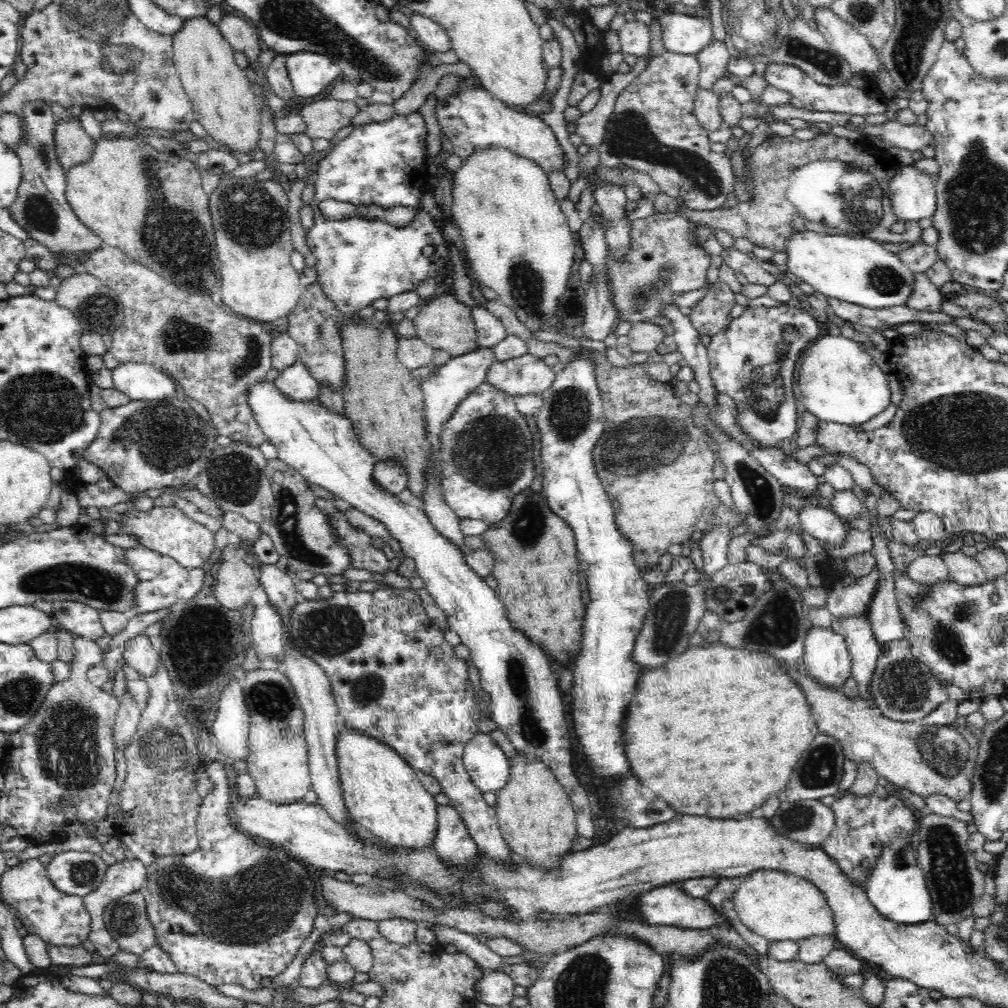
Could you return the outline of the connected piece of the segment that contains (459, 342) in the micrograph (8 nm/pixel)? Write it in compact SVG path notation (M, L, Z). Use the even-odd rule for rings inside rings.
M448 288L441 289L426 303L412 320L416 327L416 336L427 342L434 349L441 349L450 355L458 357L470 351L477 350L476 321L472 317L471 307L454 297L454 292Z

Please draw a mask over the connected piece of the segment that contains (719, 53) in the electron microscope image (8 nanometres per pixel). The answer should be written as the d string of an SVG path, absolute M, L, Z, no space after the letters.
M714 39L706 48L698 51L695 57L701 66L698 88L712 89L712 85L727 70L732 56L724 41Z

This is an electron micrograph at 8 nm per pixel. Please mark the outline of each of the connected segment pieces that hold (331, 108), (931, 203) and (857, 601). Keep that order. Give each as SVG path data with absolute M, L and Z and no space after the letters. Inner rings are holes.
M330 98L306 103L304 106L301 105L297 109L298 113L303 118L304 134L311 139L326 139L327 141L330 141L338 130L344 128L344 126L348 126L352 118L358 114L359 110L360 108L355 102L342 102L341 100Z
M914 165L900 166L887 191L898 220L917 223L922 218L931 218L936 210L935 182Z
M874 566L869 574L858 577L852 585L844 585L840 581L836 581L832 586L826 585L827 609L836 617L866 615L878 579L879 572Z

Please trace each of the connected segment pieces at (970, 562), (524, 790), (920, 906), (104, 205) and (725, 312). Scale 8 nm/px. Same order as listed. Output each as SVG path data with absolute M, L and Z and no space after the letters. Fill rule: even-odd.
M962 551L945 552L941 556L949 570L949 578L962 586L978 586L987 581L982 565Z
M522 753L510 761L508 782L495 792L495 815L502 837L513 852L544 873L562 870L562 858L572 854L572 843L578 838L576 813L568 794L554 778L554 773L538 760L526 760Z
M897 840L890 842L878 858L865 890L878 913L898 925L914 925L933 920L933 901L926 883L926 876L917 858L916 844Z
M105 133L95 142L94 154L90 161L81 165L73 166L66 173L67 187L65 197L75 212L75 216L80 222L87 226L96 236L99 236L104 244L120 249L130 258L144 266L150 268L154 272L162 275L168 282L178 285L192 294L210 295L212 292L220 289L221 284L221 264L216 252L214 229L212 224L211 212L209 209L209 196L204 193L200 179L200 173L196 169L194 162L180 158L180 156L164 154L154 150L150 144L144 142L140 137L136 136L115 136L114 134Z
M717 280L709 284L706 296L693 308L690 322L701 335L712 337L732 322L730 312L734 306L736 293L726 283Z

